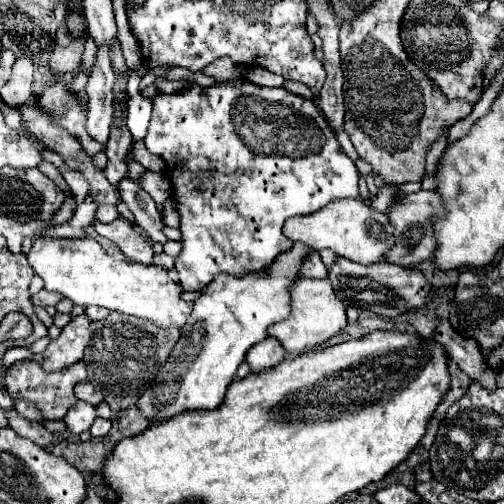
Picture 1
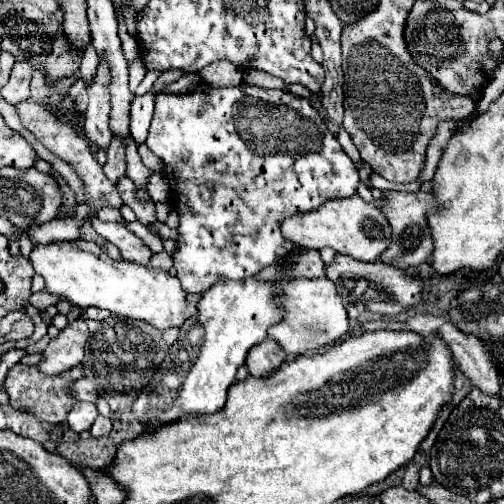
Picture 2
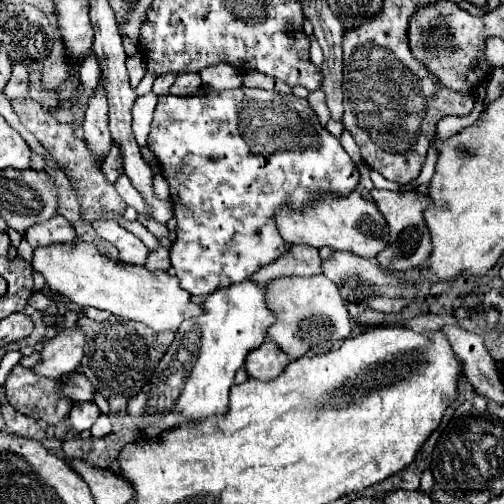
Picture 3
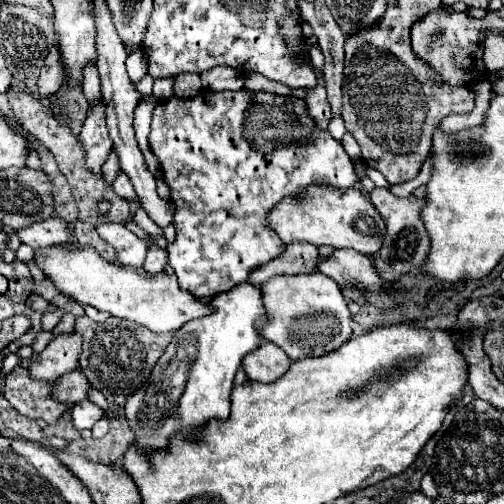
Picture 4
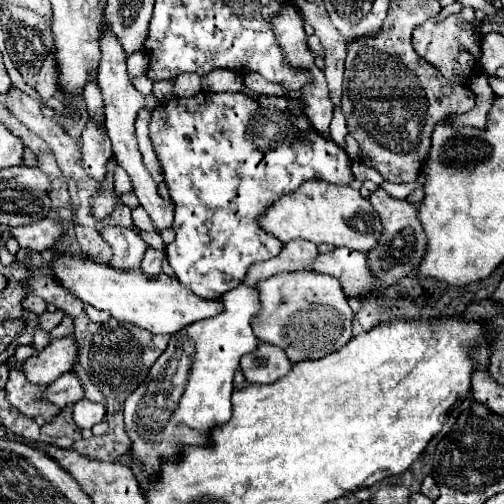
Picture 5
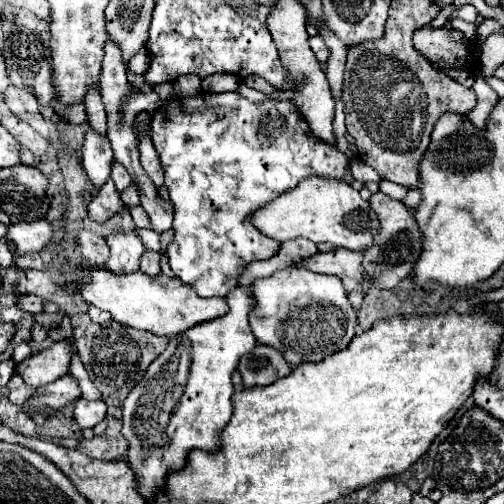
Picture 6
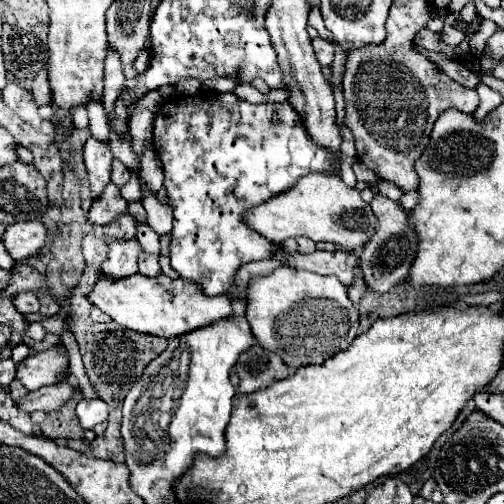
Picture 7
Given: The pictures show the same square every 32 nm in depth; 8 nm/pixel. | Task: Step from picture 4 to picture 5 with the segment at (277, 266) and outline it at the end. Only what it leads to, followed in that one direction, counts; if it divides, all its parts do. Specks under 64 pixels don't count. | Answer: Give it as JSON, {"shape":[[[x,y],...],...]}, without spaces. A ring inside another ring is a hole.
{"shape":[[[290,240],[282,246],[280,256],[266,260],[264,264],[256,264],[248,270],[248,276],[242,280],[248,286],[254,286],[260,280],[266,280],[278,272],[292,272],[292,270],[310,270],[312,260],[318,256],[316,244],[308,240]]]}

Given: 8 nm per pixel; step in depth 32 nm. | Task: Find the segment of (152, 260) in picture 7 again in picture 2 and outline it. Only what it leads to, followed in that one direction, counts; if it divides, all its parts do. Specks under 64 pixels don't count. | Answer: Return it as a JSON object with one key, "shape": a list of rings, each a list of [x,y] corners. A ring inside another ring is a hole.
{"shape":[[[160,250],[156,254],[152,254],[152,260],[148,262],[150,268],[162,268],[162,270],[170,270],[172,268],[172,258],[166,250]]]}

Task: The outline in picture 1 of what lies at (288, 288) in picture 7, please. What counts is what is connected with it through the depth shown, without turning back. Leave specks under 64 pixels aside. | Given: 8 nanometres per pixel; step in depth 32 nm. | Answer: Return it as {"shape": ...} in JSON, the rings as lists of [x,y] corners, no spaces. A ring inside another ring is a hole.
{"shape":[[[298,278],[296,284],[292,284],[292,288],[290,288],[290,316],[286,320],[282,320],[280,324],[274,324],[272,328],[268,328],[268,336],[276,338],[288,354],[300,354],[308,348],[328,342],[332,336],[344,332],[346,324],[348,324],[346,308],[342,304],[342,300],[336,296],[328,278],[324,278],[324,280]]]}

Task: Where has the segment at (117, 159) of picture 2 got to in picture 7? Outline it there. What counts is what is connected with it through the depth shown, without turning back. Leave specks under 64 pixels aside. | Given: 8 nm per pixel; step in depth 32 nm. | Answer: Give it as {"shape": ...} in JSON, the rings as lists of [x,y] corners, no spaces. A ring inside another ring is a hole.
{"shape":[[[110,182],[104,194],[96,202],[92,202],[88,220],[92,220],[98,226],[104,226],[104,224],[110,224],[118,214],[126,212],[126,208],[128,208],[128,202],[120,196],[120,190]]]}

